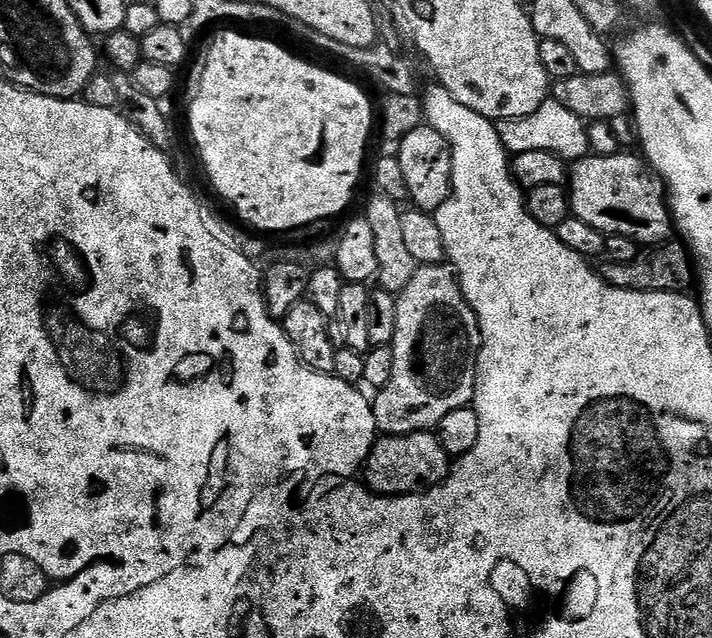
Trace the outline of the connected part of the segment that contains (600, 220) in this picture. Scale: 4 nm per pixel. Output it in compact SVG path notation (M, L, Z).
M621 150L613 156L586 155L571 165L570 175L566 180L568 197L572 203L572 215L577 216L586 226L594 226L594 230L604 233L605 237L621 236L630 238L641 246L655 246L669 243L673 235L672 210L668 207L666 189L655 172L639 155L629 154Z

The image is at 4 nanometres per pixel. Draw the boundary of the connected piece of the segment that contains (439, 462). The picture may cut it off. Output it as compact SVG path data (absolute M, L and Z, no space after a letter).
M435 431L411 432L405 436L384 434L372 445L368 460L362 466L362 480L368 491L377 496L408 496L441 484L449 471L450 457L442 450Z

